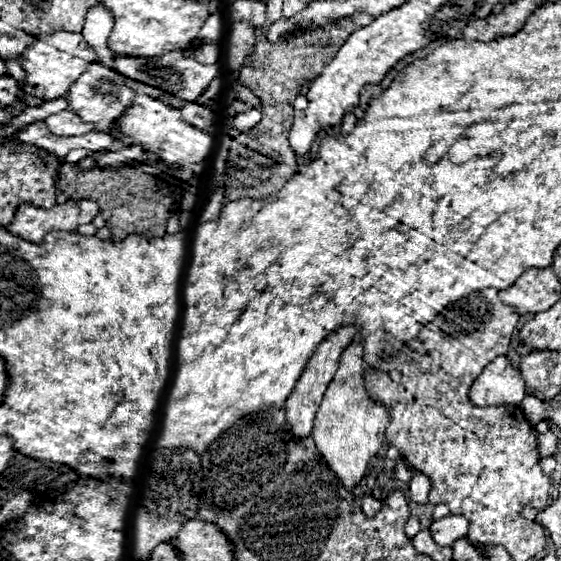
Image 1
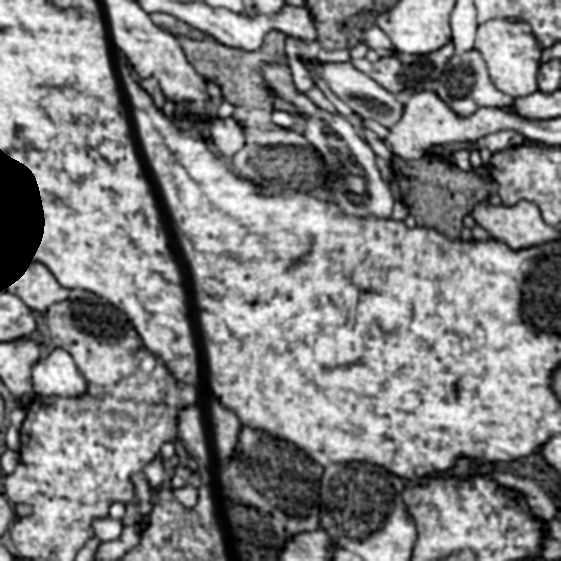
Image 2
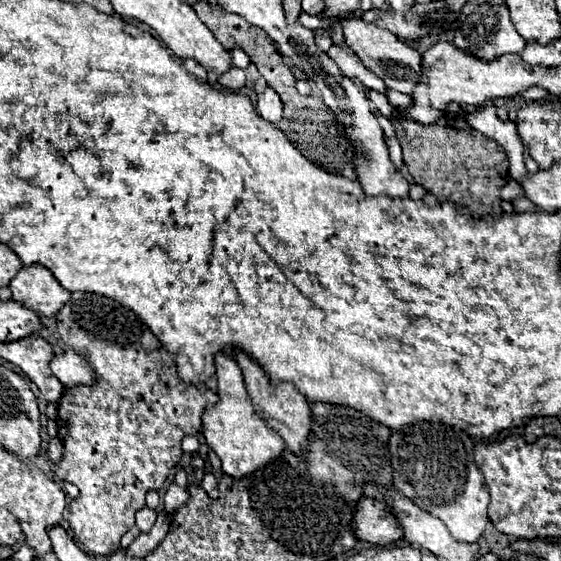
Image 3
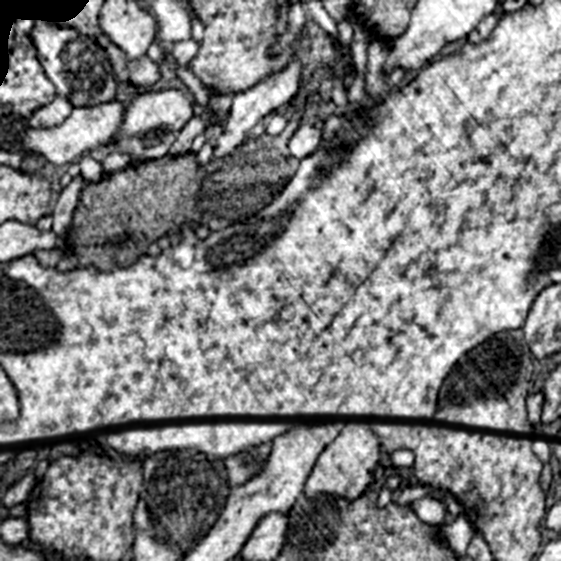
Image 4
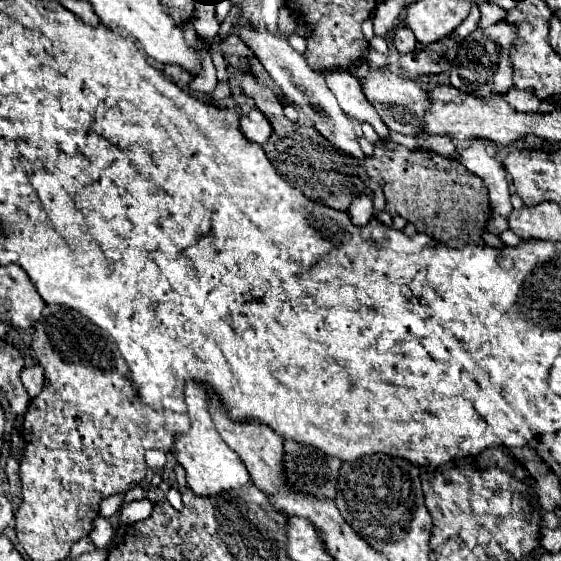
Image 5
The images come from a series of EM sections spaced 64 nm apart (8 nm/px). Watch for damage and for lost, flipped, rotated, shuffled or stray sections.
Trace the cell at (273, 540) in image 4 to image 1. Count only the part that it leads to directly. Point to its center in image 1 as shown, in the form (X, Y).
(203, 545)

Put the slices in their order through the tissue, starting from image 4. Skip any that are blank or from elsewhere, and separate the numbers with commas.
4, 5, 3, 2, 1

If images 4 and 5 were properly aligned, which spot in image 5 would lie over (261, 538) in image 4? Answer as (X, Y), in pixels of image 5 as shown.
(301, 543)

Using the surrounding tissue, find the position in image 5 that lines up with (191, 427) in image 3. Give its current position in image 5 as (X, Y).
(155, 441)

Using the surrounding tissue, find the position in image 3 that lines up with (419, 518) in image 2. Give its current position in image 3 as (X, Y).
(492, 478)

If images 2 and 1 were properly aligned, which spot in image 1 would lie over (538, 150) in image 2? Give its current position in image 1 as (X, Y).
(10, 150)

